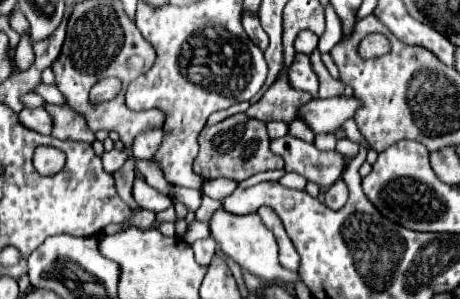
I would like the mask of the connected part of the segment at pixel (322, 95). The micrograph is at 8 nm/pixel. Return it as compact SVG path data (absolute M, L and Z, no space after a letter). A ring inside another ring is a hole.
M312 51L310 55L312 59L312 69L314 73L318 75L318 81L320 81L320 89L318 89L318 99L326 99L326 97L336 97L336 95L352 95L352 89L348 85L344 85L342 81L336 81L330 77L328 69L324 67L322 59L320 59L320 51Z

